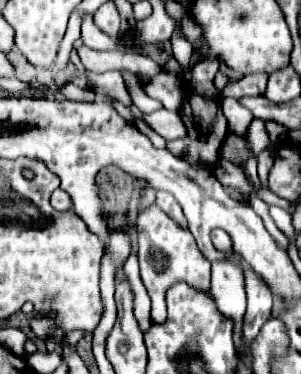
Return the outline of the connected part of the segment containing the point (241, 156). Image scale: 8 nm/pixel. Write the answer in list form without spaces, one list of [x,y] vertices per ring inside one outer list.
[[[231,132],[229,138],[225,138],[225,146],[221,150],[221,158],[223,160],[231,160],[231,162],[237,162],[237,160],[247,162],[247,156],[249,156],[249,150],[245,148],[245,142]]]

